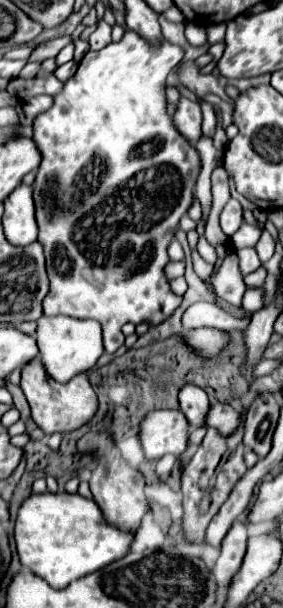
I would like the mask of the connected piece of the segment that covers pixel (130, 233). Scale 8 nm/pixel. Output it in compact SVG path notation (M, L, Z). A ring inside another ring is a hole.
M127 30L121 42L111 42L109 46L105 46L103 50L89 50L83 60L79 62L77 72L65 82L63 90L53 98L53 106L39 114L33 122L35 134L33 140L39 146L43 160L33 184L33 198L35 198L35 208L37 208L37 224L39 224L39 242L45 248L45 258L47 258L47 274L51 280L51 292L49 296L43 300L43 312L47 316L71 316L71 318L93 318L103 326L103 346L107 354L113 354L117 348L123 346L125 336L121 334L121 326L131 322L135 326L139 324L149 324L159 326L161 322L165 322L181 304L181 296L175 296L169 288L169 280L165 276L165 266L169 264L169 256L167 256L167 246L171 244L175 230L179 226L181 216L187 214L189 206L193 204L195 196L193 196L193 188L195 188L195 168L197 168L197 152L193 150L193 146L179 134L179 130L173 126L171 116L167 114L167 102L165 102L165 78L169 74L169 70L173 66L177 66L181 62L185 52L167 42L163 38L161 44L153 46L151 42L147 42L143 36Z

